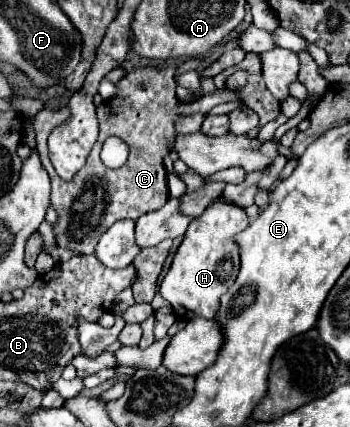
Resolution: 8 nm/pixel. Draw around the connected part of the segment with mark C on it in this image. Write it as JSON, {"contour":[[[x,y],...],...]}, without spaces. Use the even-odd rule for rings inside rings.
{"contour":[[[144,67],[144,69],[136,69],[132,73],[128,73],[116,87],[116,95],[110,99],[110,101],[104,101],[102,107],[98,107],[98,121],[100,121],[100,137],[96,141],[96,145],[92,147],[90,155],[88,155],[88,161],[86,161],[86,167],[82,167],[76,177],[72,181],[64,181],[56,175],[50,159],[48,159],[48,145],[46,145],[46,139],[50,135],[50,131],[62,123],[68,115],[68,109],[62,109],[62,111],[48,111],[48,109],[42,109],[34,121],[32,121],[32,127],[36,131],[36,143],[38,143],[38,155],[42,159],[42,165],[44,169],[48,171],[50,175],[50,181],[52,181],[52,207],[58,211],[58,225],[54,227],[56,231],[56,241],[60,247],[64,249],[72,249],[76,253],[82,253],[82,255],[90,255],[94,253],[96,249],[96,243],[100,239],[100,235],[112,225],[116,223],[118,219],[138,219],[140,215],[144,213],[150,213],[150,211],[156,211],[160,209],[166,201],[168,201],[168,185],[166,185],[166,169],[164,169],[164,155],[168,155],[172,151],[172,139],[176,139],[176,119],[180,119],[180,115],[194,115],[194,113],[208,113],[214,105],[220,105],[220,103],[228,103],[228,101],[234,101],[236,95],[232,95],[230,91],[214,91],[210,95],[204,95],[200,97],[198,101],[192,101],[192,103],[182,103],[176,99],[176,81],[174,81],[174,73],[176,73],[176,67]],[[110,135],[118,135],[122,137],[128,145],[130,145],[130,155],[128,155],[128,161],[118,167],[118,169],[110,169],[106,167],[102,161],[100,161],[100,147],[104,143],[106,137]]]}

